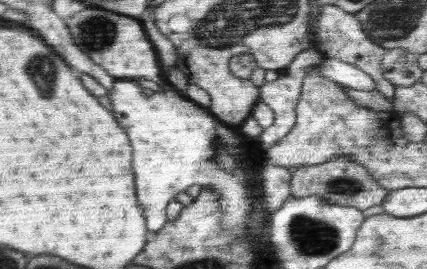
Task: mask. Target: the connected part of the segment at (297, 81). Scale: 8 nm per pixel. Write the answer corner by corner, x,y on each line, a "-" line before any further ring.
305,49
300,52
292,63
283,71
279,71
279,76
276,80
264,82
262,87
258,88
259,100
262,100
274,112
274,121
270,127
264,128
264,131
259,135
258,141
262,149
266,151
269,147
276,145
283,137
288,135
288,132
294,127
296,121
296,105
300,99
303,89
304,76
306,76
307,67
314,64
316,60
320,60
321,55
315,49

